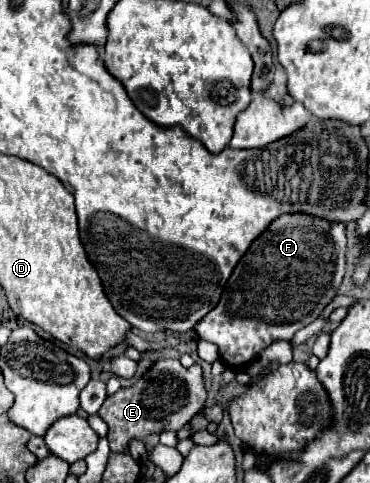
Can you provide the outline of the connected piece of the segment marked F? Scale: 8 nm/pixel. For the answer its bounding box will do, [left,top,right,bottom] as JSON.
[194,214,346,368]

